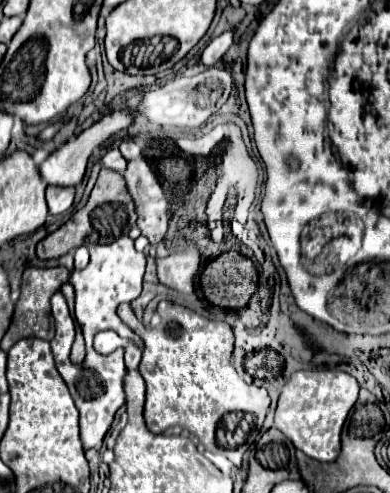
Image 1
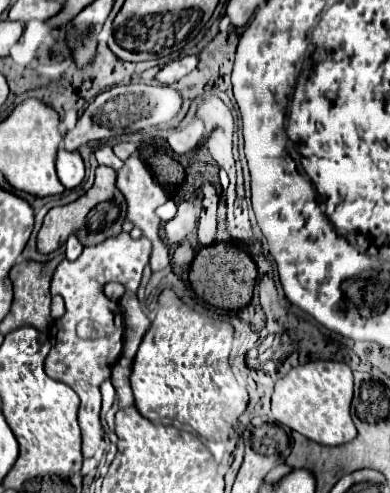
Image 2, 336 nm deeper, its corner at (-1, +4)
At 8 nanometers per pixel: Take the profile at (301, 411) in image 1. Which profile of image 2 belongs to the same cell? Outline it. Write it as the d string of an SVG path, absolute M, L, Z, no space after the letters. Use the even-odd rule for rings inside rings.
M311 361L293 367L275 383L271 413L289 429L321 445L343 445L357 435L349 407L353 399L353 373L341 361Z

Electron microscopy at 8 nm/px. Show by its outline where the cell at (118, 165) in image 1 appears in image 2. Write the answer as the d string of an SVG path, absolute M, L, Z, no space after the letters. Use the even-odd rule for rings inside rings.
M109 145L99 147L99 149L95 151L95 157L97 157L99 165L107 165L107 167L111 167L111 169L115 169L115 171L119 171L121 165L123 165L123 161L113 153L113 149L111 149Z

